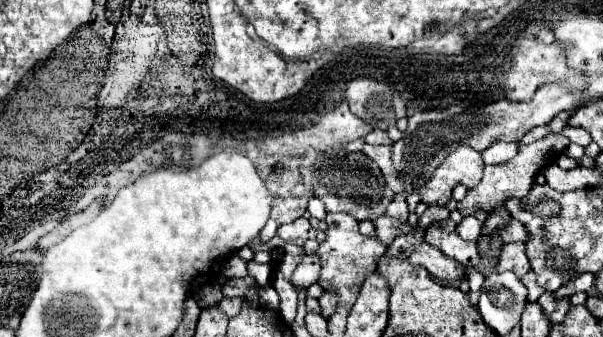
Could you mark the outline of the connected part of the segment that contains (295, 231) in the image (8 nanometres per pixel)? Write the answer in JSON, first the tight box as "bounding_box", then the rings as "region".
{"bounding_box":[276,217,310,247],"region":[[[300,217],[300,219],[292,221],[292,223],[280,225],[276,235],[278,235],[282,241],[286,241],[286,243],[294,243],[294,245],[302,247],[302,245],[308,241],[308,231],[310,231],[310,223],[308,223],[308,219]]]}

